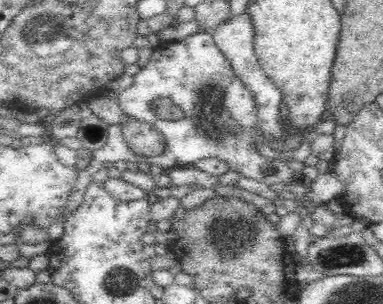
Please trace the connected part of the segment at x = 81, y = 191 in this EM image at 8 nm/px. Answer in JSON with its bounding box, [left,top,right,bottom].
[48,32,297,243]

